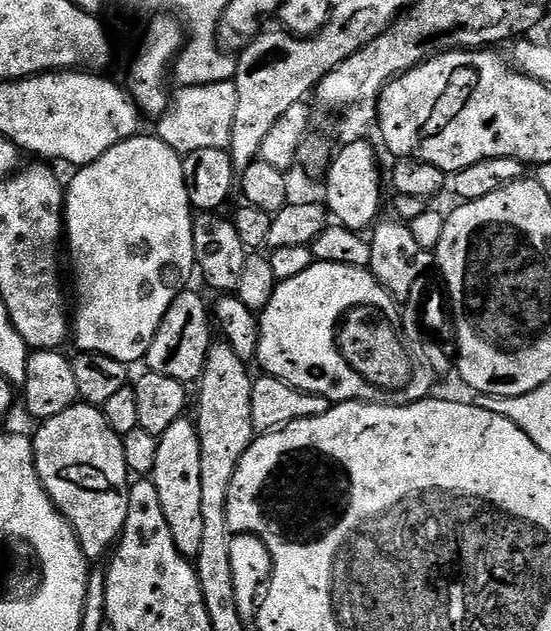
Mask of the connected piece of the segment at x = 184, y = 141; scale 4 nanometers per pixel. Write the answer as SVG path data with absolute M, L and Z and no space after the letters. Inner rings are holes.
M233 80L206 86L179 87L170 97L165 112L157 117L156 135L172 150L185 154L192 150L229 149L232 122L236 118L236 86Z

